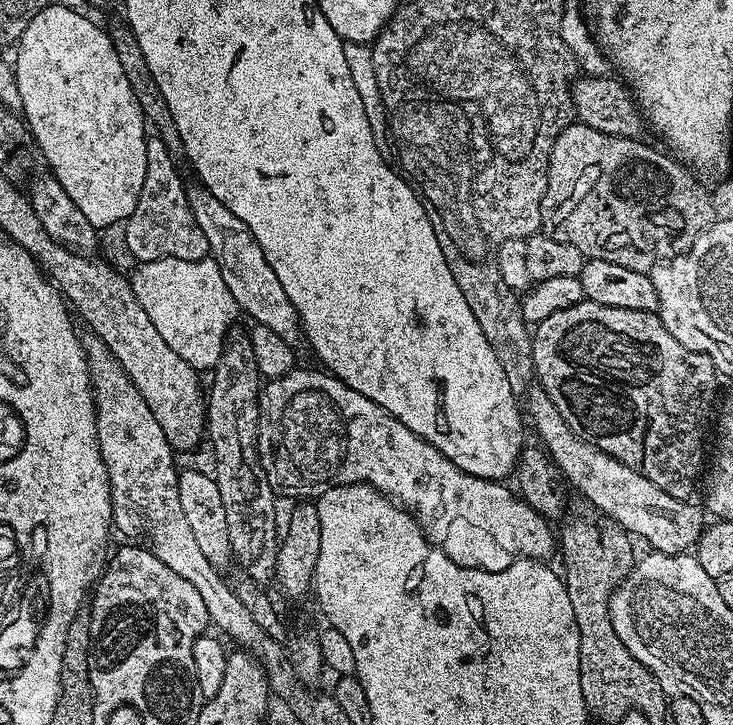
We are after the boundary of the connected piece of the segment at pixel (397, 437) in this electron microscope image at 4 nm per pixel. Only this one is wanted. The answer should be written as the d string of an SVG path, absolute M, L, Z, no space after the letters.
M297 366L285 376L268 380L263 385L260 393L258 443L260 461L273 492L281 497L318 498L334 486L371 484L373 488L410 510L417 524L423 528L425 536L443 552L451 552L459 562L462 562L462 548L458 548L454 541L467 533L466 525L472 529L469 531L500 541L505 551L522 554L524 558L547 561L551 559L553 552L555 554L558 542L555 531L550 528L551 523L525 503L515 491L510 492L505 483L489 480L483 484L482 478L466 474L430 442L414 434L414 430L402 426L402 422L398 422L382 406L358 394L358 390L346 386L337 376L324 370L319 371Z

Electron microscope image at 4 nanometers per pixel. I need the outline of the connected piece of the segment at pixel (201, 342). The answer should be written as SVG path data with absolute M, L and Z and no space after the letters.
M162 258L161 261L163 264L176 264L176 280L160 280L160 276L156 276L156 260L143 261L137 267L140 269L130 276L136 300L142 306L142 310L156 308L156 284L172 284L172 288L176 288L176 296L188 296L188 356L184 360L197 370L215 369L229 331L237 323L238 309L234 302L234 294L230 294L230 289L222 279L222 270L218 270L216 261L211 258Z

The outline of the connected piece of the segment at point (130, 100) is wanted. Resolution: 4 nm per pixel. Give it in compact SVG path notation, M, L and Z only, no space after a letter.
M52 2L47 8L34 15L33 20L26 26L25 32L21 34L16 49L18 50L16 60L14 59L14 71L20 95L19 111L22 113L22 119L27 124L29 132L36 140L36 146L43 163L45 160L52 167L49 168L51 175L55 176L58 182L62 182L62 190L66 190L66 194L70 194L74 206L78 206L78 210L82 210L86 222L90 222L98 230L104 230L111 224L123 225L128 216L134 214L134 206L138 206L138 194L142 194L142 182L146 179L146 146L150 136L149 133L144 133L144 122L146 126L145 105L134 96L134 91L130 88L129 79L126 78L125 71L122 70L122 65L118 62L114 42L109 33L104 28L100 29L90 17L83 16L82 13L75 12L74 9L67 8L64 4Z

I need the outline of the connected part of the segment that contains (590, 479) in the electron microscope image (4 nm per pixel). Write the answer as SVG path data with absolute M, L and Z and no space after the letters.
M529 387L526 399L527 419L531 427L533 424L544 452L559 468L561 477L569 485L572 483L588 499L585 501L591 507L618 522L624 527L624 531L633 537L641 536L653 552L684 554L697 547L697 541L706 528L703 511L700 513L688 500L670 498L666 490L654 486L654 482L638 474L638 470L598 450L598 446L578 438L578 434L574 434L574 430L566 426L566 418L562 418L558 406L550 402L550 394L546 394L544 388Z

